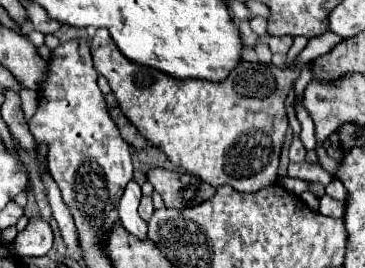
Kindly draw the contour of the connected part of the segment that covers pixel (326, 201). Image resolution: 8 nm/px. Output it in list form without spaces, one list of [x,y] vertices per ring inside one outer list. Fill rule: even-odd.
[[[321,196],[321,206],[319,206],[319,212],[323,216],[331,216],[331,218],[343,218],[343,204],[339,200],[333,200],[331,196]]]

